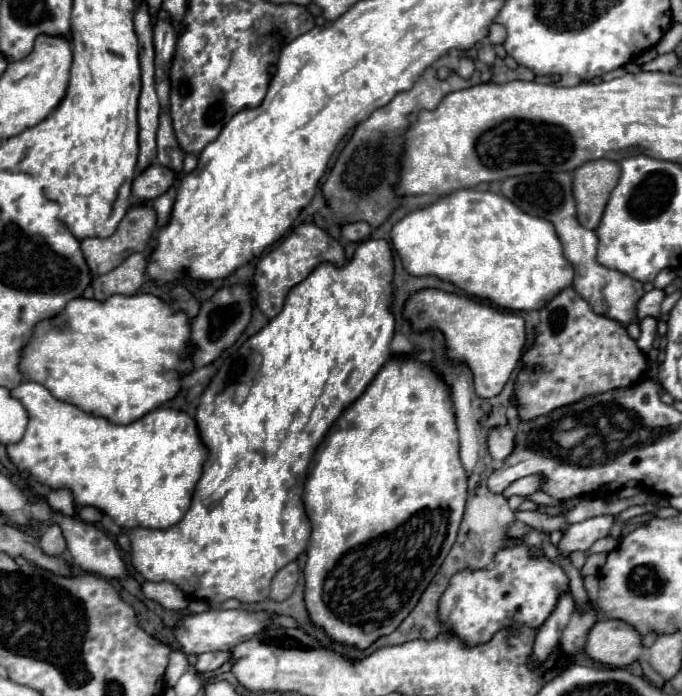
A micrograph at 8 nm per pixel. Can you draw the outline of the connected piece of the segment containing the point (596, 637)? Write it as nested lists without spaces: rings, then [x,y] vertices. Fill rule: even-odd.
[[[600,620],[596,622],[586,638],[582,652],[598,664],[626,668],[636,662],[642,646],[638,632],[622,620]]]

